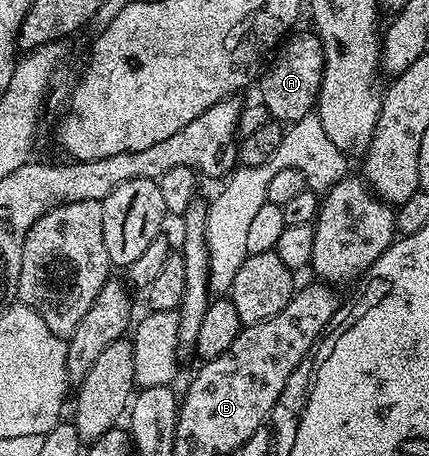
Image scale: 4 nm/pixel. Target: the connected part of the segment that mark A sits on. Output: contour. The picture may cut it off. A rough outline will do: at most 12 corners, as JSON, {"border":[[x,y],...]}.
{"border":[[316,31],[290,35],[268,61],[260,103],[277,122],[317,107],[325,69]]}

